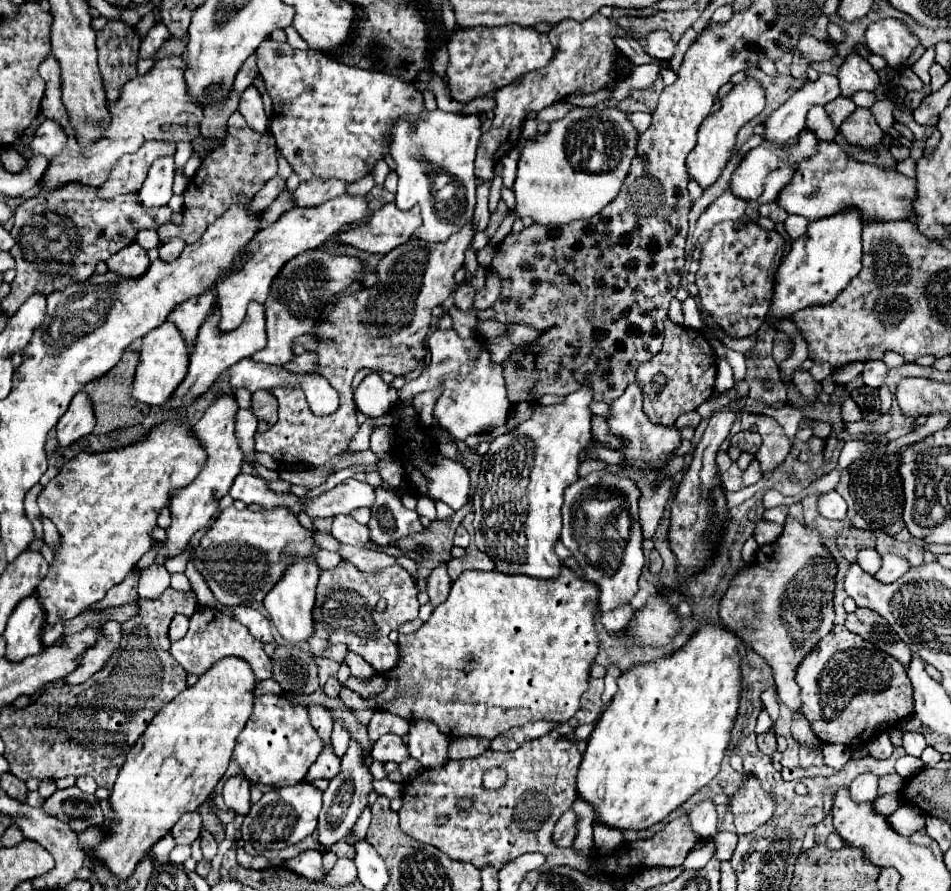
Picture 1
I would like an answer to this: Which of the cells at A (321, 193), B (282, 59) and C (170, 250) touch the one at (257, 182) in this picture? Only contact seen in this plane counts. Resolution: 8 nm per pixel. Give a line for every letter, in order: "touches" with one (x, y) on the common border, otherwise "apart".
A: apart
B: touches (275, 141)
C: touches (176, 237)

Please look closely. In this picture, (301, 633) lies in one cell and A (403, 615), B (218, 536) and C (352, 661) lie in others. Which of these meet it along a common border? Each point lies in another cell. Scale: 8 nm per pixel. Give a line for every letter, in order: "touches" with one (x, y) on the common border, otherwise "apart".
A: touches (314, 606)
B: touches (285, 571)
C: apart

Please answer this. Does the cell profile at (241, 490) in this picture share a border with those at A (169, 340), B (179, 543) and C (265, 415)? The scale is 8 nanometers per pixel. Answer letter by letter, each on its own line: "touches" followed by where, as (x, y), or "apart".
A: apart
B: touches (232, 482)
C: apart

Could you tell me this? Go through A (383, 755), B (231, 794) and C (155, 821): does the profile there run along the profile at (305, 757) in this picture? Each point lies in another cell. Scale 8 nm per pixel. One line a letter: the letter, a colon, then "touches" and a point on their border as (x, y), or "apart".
A: apart
B: touches (246, 778)
C: touches (243, 727)

